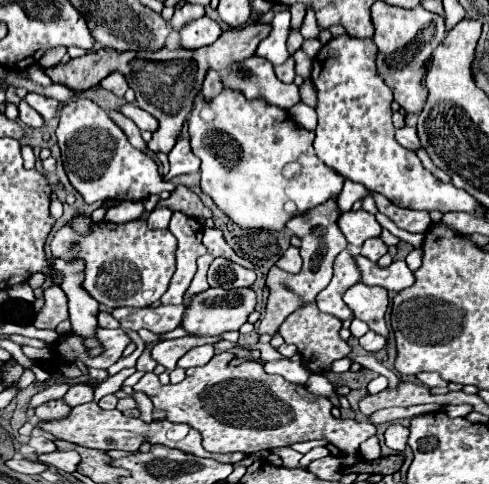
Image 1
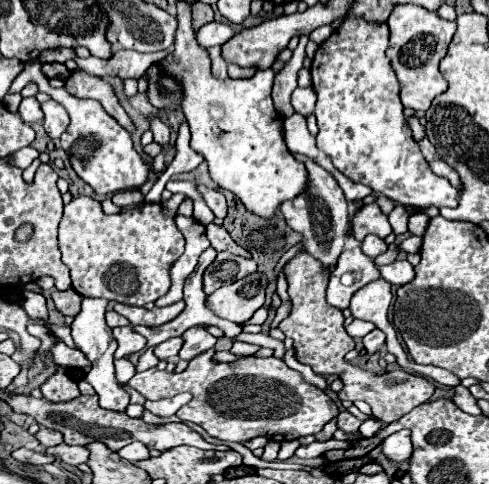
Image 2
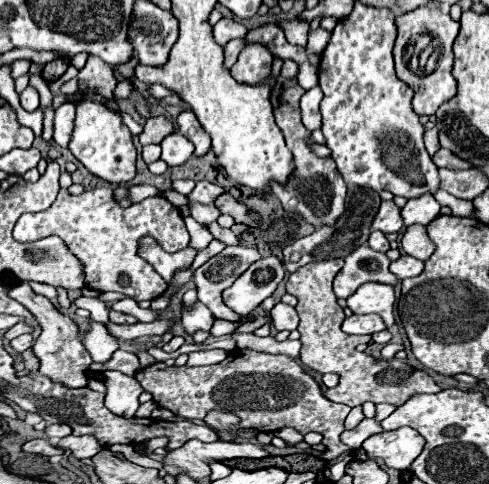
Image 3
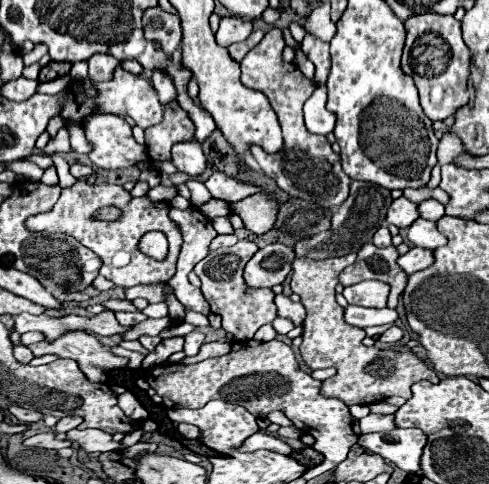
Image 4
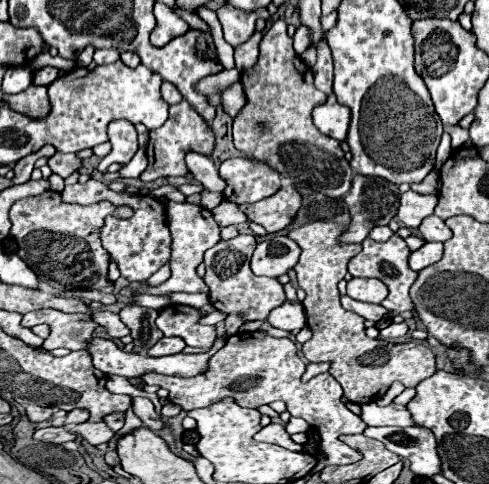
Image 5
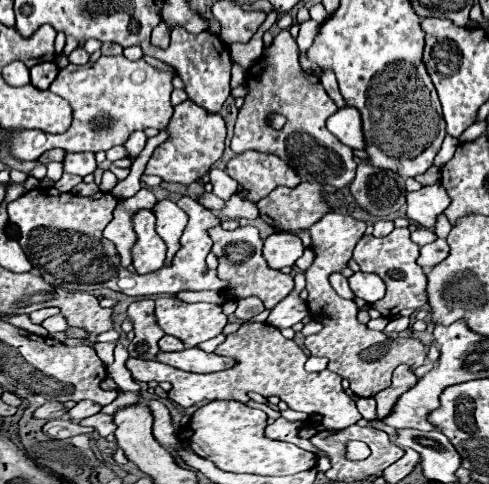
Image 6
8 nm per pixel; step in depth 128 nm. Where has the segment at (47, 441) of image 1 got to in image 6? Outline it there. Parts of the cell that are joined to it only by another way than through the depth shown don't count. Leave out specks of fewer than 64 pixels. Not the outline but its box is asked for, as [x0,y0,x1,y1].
[68,400,102,422]

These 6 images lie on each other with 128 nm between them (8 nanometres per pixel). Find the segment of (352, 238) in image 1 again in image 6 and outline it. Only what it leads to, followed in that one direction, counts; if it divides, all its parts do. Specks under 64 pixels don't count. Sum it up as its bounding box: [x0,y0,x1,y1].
[408,184,450,228]

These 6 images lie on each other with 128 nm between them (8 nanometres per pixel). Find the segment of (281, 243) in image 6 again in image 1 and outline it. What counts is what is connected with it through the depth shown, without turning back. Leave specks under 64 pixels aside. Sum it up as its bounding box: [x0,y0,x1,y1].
[182,288,256,336]

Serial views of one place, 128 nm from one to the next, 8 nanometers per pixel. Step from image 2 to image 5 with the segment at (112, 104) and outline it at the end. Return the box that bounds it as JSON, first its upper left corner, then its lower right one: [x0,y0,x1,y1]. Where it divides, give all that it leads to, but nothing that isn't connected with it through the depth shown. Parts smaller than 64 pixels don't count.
[94,50,120,64]

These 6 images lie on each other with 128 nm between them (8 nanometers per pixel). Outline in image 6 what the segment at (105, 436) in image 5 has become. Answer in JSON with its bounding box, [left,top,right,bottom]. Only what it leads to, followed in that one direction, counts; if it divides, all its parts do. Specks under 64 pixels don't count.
[80,412,116,436]

